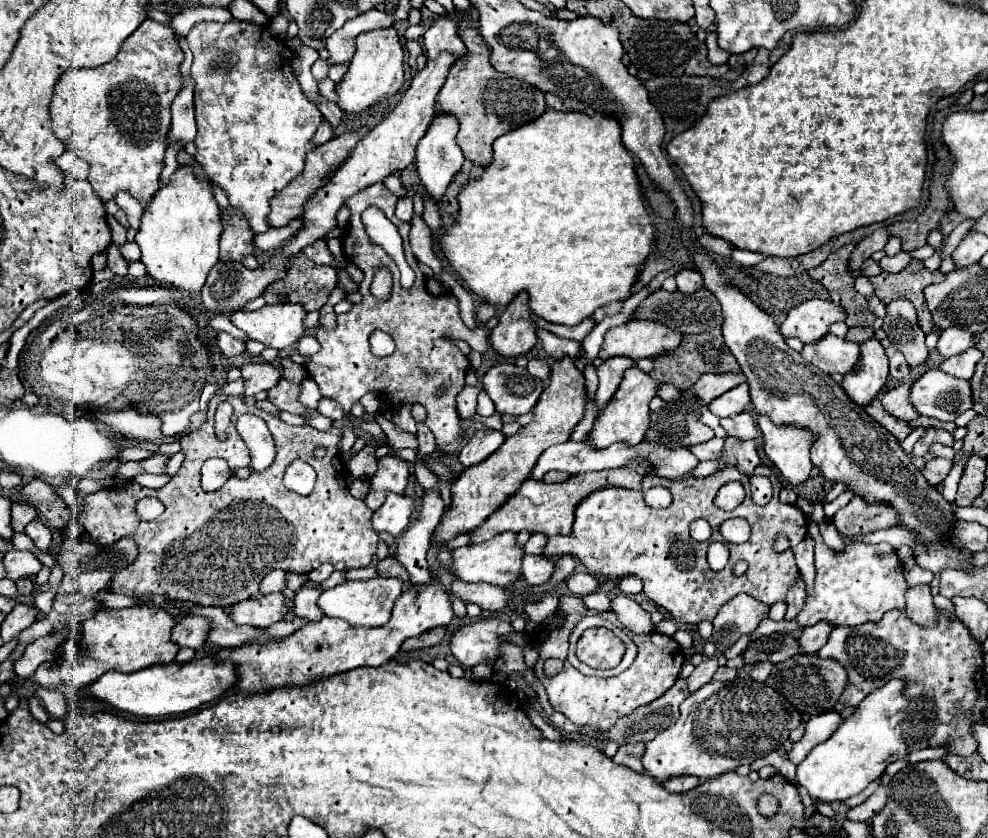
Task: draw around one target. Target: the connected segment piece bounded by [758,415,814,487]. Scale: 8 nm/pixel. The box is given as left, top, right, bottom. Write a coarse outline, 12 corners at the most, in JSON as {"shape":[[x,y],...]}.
{"shape":[[758,417],[764,451],[788,485],[810,477],[810,443],[800,427]]}

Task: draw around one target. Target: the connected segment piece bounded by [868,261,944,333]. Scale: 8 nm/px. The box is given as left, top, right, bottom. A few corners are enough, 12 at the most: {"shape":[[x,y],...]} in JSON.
{"shape":[[922,261],[868,277],[880,301],[908,299],[920,329],[934,331],[922,291],[944,279]]}

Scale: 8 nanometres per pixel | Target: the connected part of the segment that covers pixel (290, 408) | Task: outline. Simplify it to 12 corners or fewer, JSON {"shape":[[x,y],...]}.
{"shape":[[280,379],[268,393],[268,401],[280,411],[304,413],[298,403],[298,385]]}

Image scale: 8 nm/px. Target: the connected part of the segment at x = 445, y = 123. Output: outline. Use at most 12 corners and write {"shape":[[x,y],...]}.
{"shape":[[436,115],[416,149],[416,169],[440,201],[464,163],[458,123]]}

